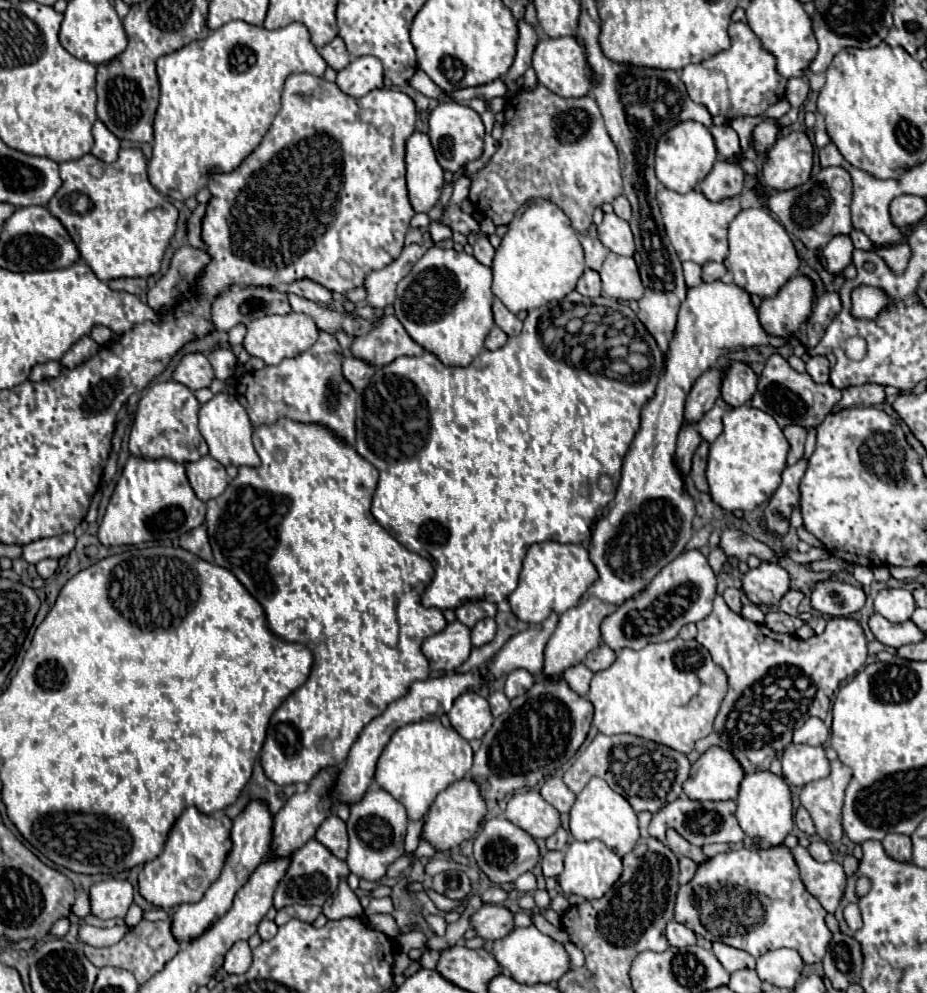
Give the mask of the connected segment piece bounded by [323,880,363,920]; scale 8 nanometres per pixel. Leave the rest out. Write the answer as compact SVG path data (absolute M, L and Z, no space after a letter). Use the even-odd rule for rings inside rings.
M343 880L341 886L339 886L339 890L337 890L337 894L329 902L325 902L323 914L327 916L327 920L359 918L363 914L363 908L361 908L357 896L347 886L347 880Z

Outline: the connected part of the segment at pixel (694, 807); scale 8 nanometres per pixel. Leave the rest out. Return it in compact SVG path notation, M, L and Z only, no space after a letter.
M677 798L675 802L671 802L669 806L661 808L657 814L653 814L653 820L649 824L649 834L657 840L665 840L665 830L673 826L685 840L689 840L695 846L703 846L703 844L713 844L713 842L743 842L745 840L745 832L741 830L741 826L737 824L735 818L735 802L727 800L727 802L693 802L689 798Z

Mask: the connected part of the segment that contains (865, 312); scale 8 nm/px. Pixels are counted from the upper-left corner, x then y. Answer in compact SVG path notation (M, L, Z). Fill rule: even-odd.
M859 286L853 290L851 294L851 300L853 300L853 316L857 318L875 318L881 308L887 306L887 296L877 290L877 288L871 288L871 286Z

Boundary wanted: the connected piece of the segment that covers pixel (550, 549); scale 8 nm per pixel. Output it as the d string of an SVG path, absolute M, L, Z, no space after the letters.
M541 542L527 550L523 560L523 570L519 576L519 586L509 596L511 610L529 624L543 622L551 612L565 612L577 606L581 594L597 580L597 570L589 560L589 552L581 544L561 544L561 542Z

